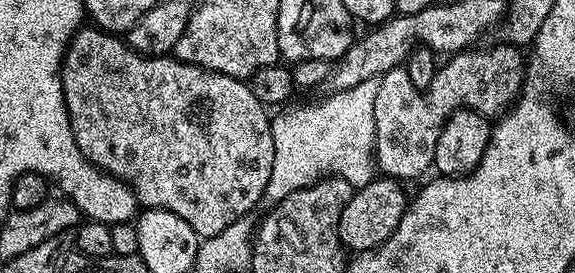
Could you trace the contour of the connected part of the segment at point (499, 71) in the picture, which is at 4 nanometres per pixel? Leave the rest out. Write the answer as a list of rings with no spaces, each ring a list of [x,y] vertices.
[[[495,44],[493,48],[473,48],[452,55],[447,64],[436,69],[433,82],[425,91],[413,86],[406,67],[387,71],[379,78],[375,118],[375,161],[378,171],[388,179],[401,182],[432,169],[437,138],[448,117],[467,107],[488,118],[502,115],[522,95],[527,64],[516,45]]]

